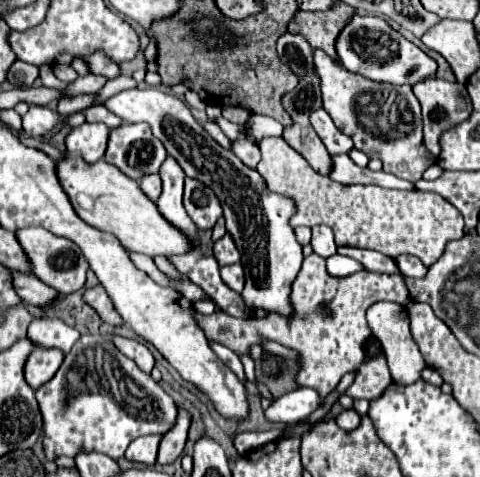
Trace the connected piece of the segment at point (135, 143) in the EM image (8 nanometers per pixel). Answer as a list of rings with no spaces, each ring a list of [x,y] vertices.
[[[122,123],[110,131],[106,161],[116,165],[124,175],[140,179],[148,173],[158,173],[166,149],[160,139],[152,135],[150,125]]]

